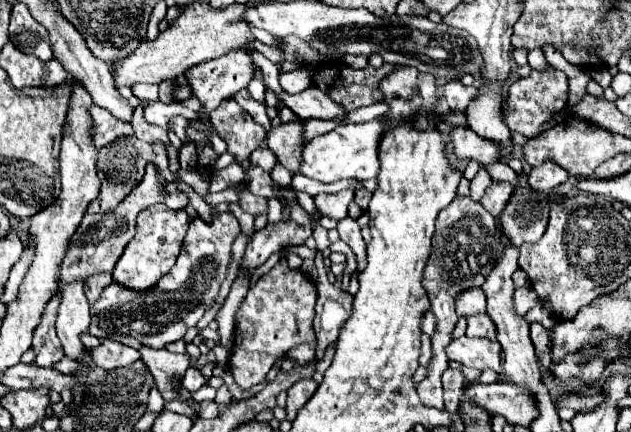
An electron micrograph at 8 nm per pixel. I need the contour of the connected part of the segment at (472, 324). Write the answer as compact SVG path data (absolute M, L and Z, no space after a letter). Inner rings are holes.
M489 315L467 317L467 337L487 337L491 341L497 339L497 327Z

